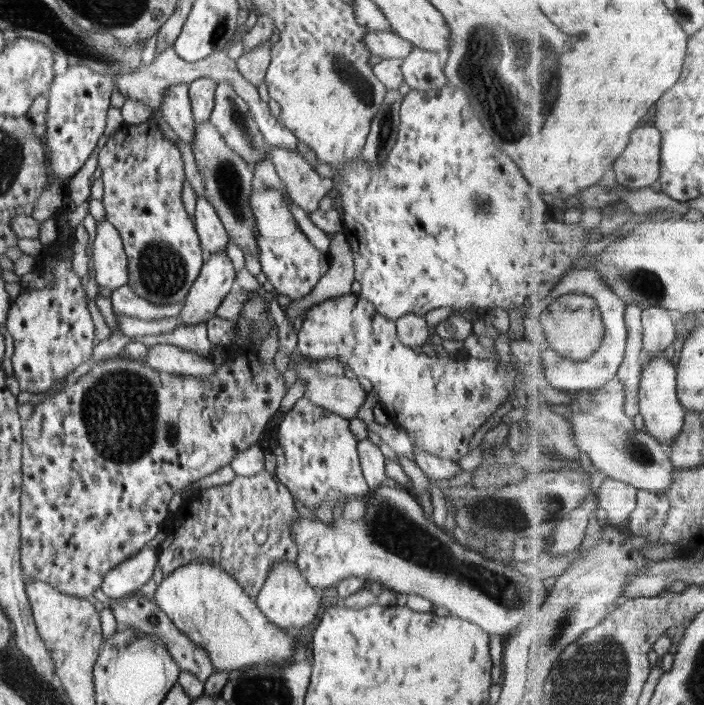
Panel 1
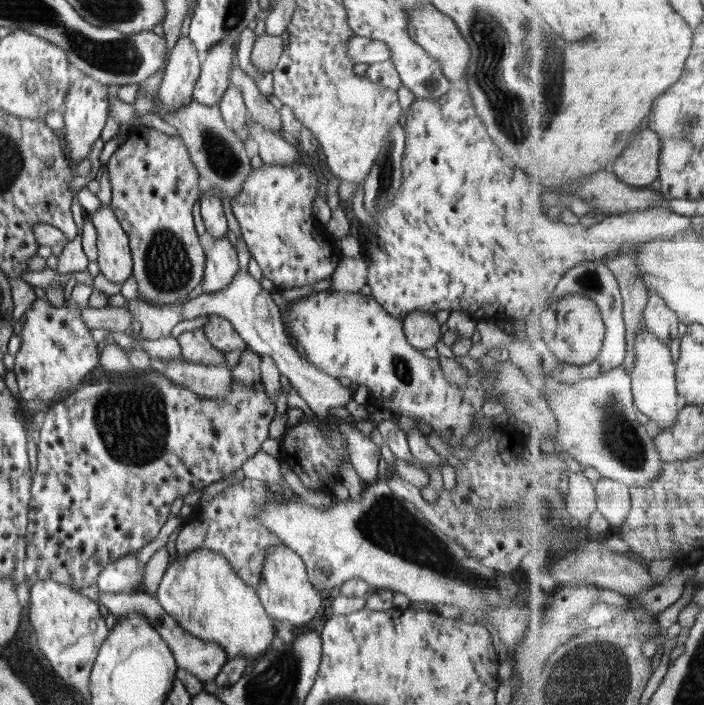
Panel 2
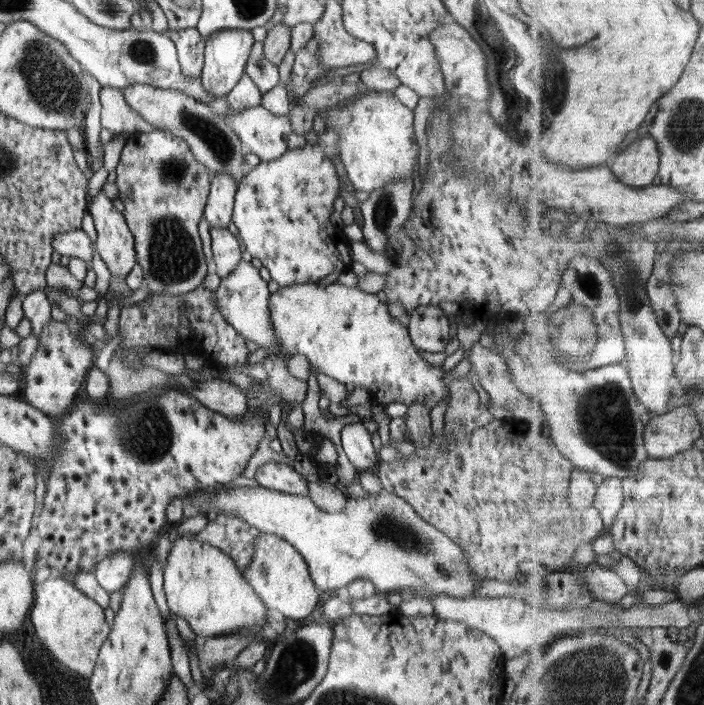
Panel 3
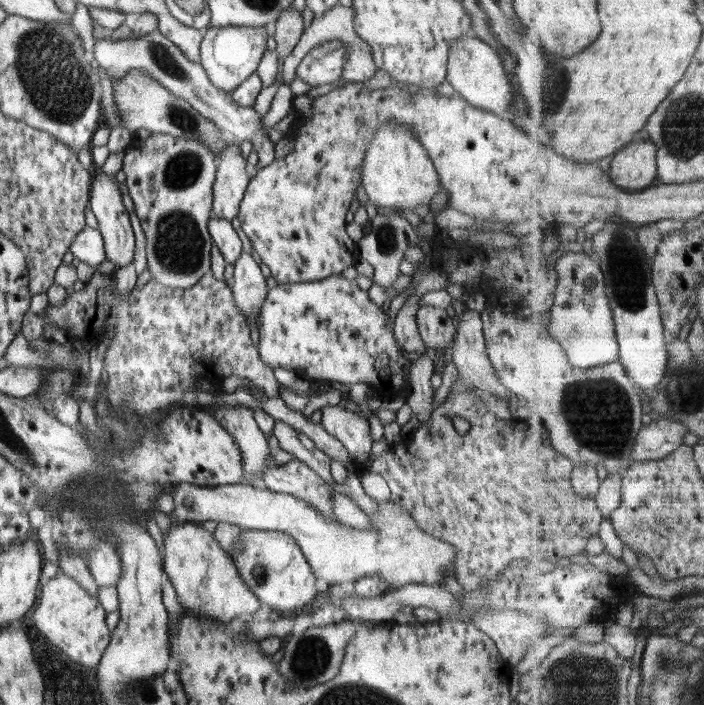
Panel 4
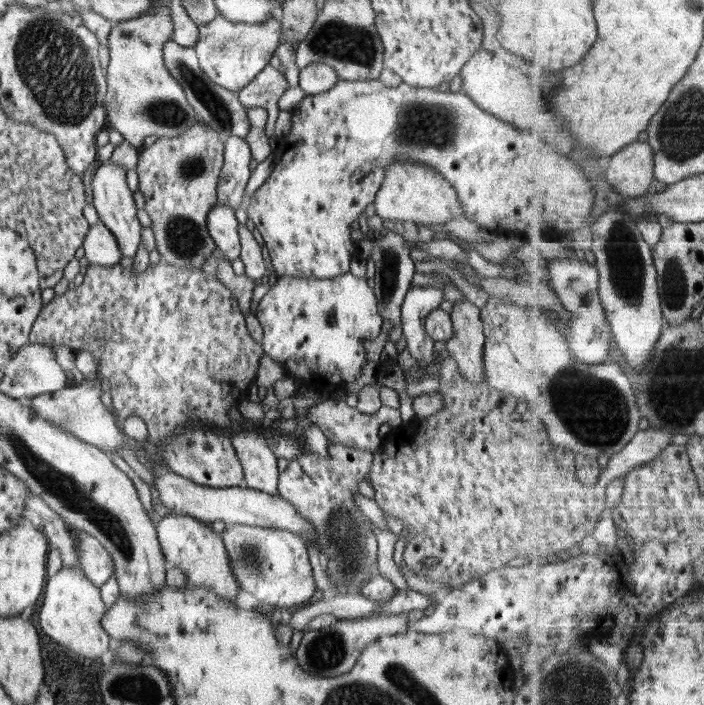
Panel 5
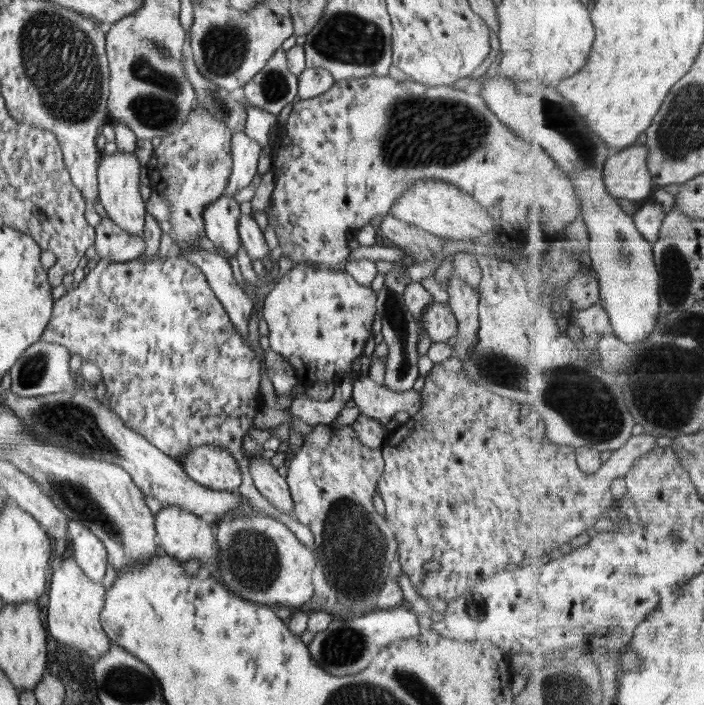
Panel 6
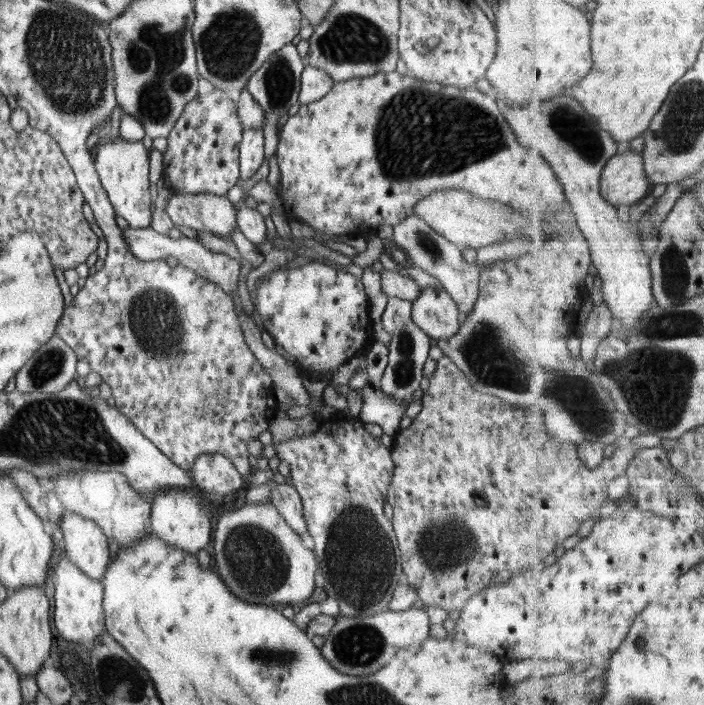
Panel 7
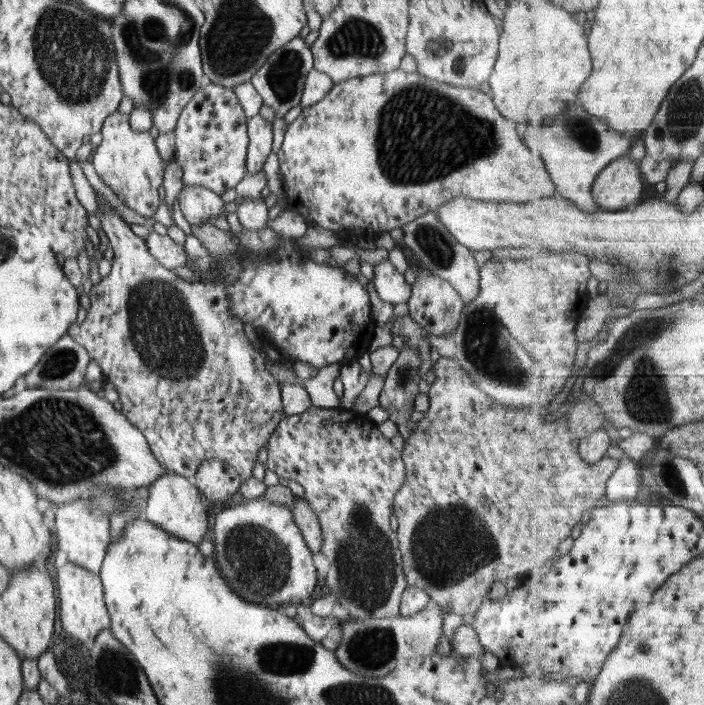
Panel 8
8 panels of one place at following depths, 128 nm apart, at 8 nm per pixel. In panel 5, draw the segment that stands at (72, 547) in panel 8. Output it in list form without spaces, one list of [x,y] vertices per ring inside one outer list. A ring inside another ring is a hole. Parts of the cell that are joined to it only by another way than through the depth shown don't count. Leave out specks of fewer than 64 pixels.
[[[74,531],[81,570],[98,587],[115,575],[114,562],[100,541],[87,532]]]

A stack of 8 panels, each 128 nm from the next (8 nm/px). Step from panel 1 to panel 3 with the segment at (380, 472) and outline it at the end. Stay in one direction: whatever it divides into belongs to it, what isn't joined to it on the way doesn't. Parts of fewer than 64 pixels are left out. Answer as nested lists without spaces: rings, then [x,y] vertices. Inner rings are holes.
[[[363,423],[348,424],[342,428],[342,448],[358,472],[376,471],[380,457],[376,455],[372,438]]]

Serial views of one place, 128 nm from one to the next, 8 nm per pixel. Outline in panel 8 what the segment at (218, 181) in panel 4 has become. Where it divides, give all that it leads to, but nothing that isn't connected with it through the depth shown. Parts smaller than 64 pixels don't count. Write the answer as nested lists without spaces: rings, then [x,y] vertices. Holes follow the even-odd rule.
[[[256,114],[254,118],[248,119],[247,134],[249,143],[246,168],[251,175],[262,171],[266,159],[272,153],[272,124]]]

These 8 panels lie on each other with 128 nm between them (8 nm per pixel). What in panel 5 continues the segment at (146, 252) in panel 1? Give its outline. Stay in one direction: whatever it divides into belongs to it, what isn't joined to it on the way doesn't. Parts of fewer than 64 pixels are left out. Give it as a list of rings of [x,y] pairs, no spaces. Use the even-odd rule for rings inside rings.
[[[197,122],[181,135],[157,137],[155,143],[144,147],[138,155],[138,165],[135,168],[139,180],[138,190],[146,200],[144,208],[152,220],[156,250],[168,266],[176,269],[206,269],[207,263],[213,259],[212,252],[216,245],[207,230],[207,218],[212,207],[217,204],[218,177],[224,165],[224,149],[225,145],[219,139],[218,132],[203,122]]]

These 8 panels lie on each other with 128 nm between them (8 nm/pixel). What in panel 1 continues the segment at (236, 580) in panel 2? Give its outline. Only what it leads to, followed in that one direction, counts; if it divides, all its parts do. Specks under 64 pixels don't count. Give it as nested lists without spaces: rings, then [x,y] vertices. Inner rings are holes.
[[[209,561],[189,563],[164,577],[154,602],[180,632],[208,652],[214,673],[250,666],[284,666],[294,656],[297,639],[272,624],[244,588]]]

